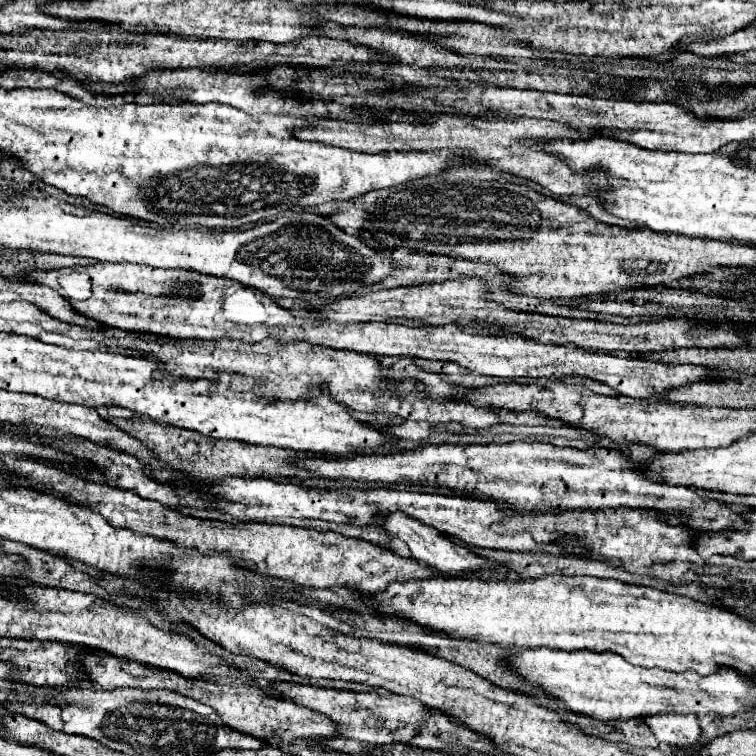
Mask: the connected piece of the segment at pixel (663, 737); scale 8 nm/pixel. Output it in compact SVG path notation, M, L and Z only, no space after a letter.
M654 713L644 715L644 723L652 729L658 741L674 747L692 747L700 737L698 717L684 713Z

